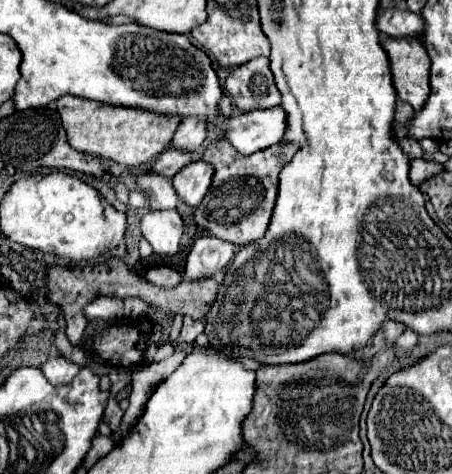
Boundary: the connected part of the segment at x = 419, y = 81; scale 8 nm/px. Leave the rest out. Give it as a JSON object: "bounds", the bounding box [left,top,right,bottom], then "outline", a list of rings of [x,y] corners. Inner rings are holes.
{"bounds":[382,38,430,110],"outline":[[[388,38],[382,48],[390,62],[396,96],[420,110],[430,92],[430,58],[422,42],[418,38]]]}

